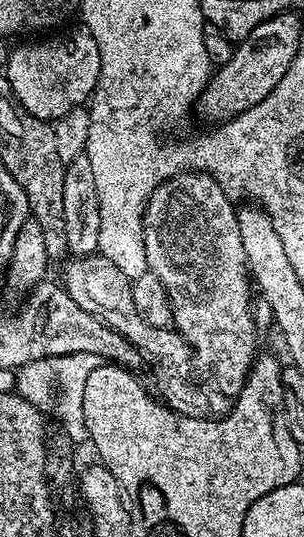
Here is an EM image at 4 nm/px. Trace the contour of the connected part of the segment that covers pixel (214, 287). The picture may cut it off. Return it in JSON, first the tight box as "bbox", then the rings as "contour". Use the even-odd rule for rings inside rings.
{"bbox":[143,172,257,396],"contour":[[[180,172],[175,177],[170,178],[168,182],[163,182],[151,195],[147,201],[147,211],[143,214],[143,243],[145,244],[145,256],[147,257],[148,271],[158,281],[163,283],[167,290],[167,299],[170,302],[171,319],[174,329],[186,340],[187,345],[191,347],[191,353],[197,359],[200,358],[209,369],[215,373],[215,382],[218,393],[228,396],[234,396],[241,392],[241,388],[247,379],[247,373],[250,372],[252,364],[257,357],[255,350],[255,333],[257,327],[255,324],[255,315],[253,313],[253,286],[249,281],[248,268],[245,256],[244,245],[241,242],[241,231],[238,228],[238,216],[236,214],[237,206],[231,202],[226,190],[222,190],[217,184],[217,180],[211,174],[202,172]]]}

